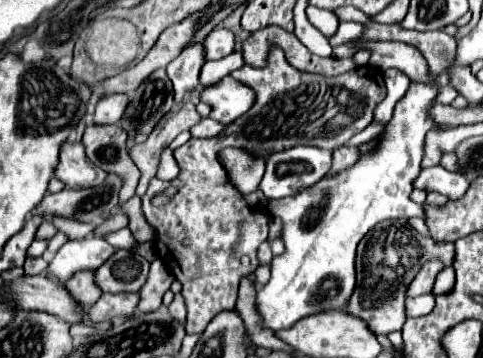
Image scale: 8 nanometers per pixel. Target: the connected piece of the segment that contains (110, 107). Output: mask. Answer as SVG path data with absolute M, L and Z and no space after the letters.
M108 94L100 98L96 104L94 122L96 124L116 124L126 112L126 104L128 104L128 94Z

